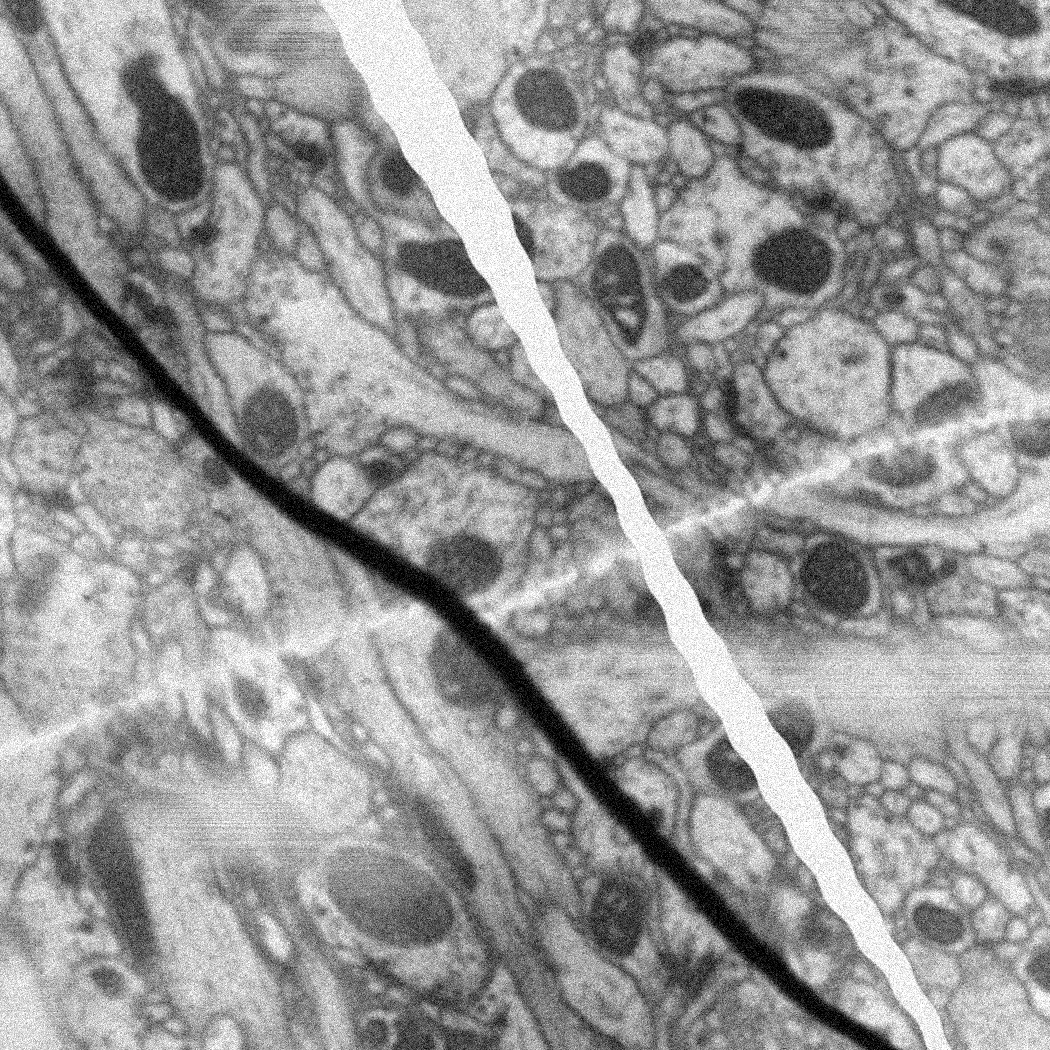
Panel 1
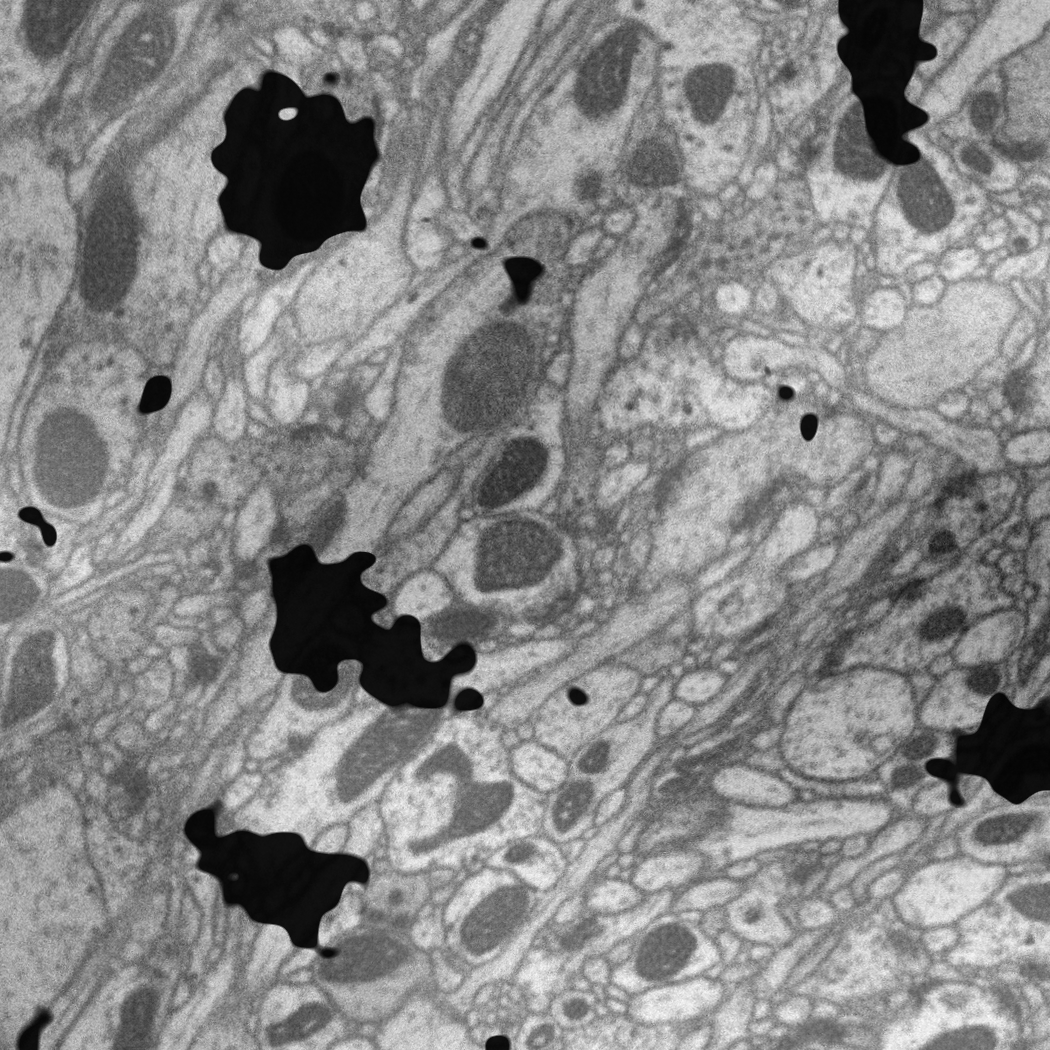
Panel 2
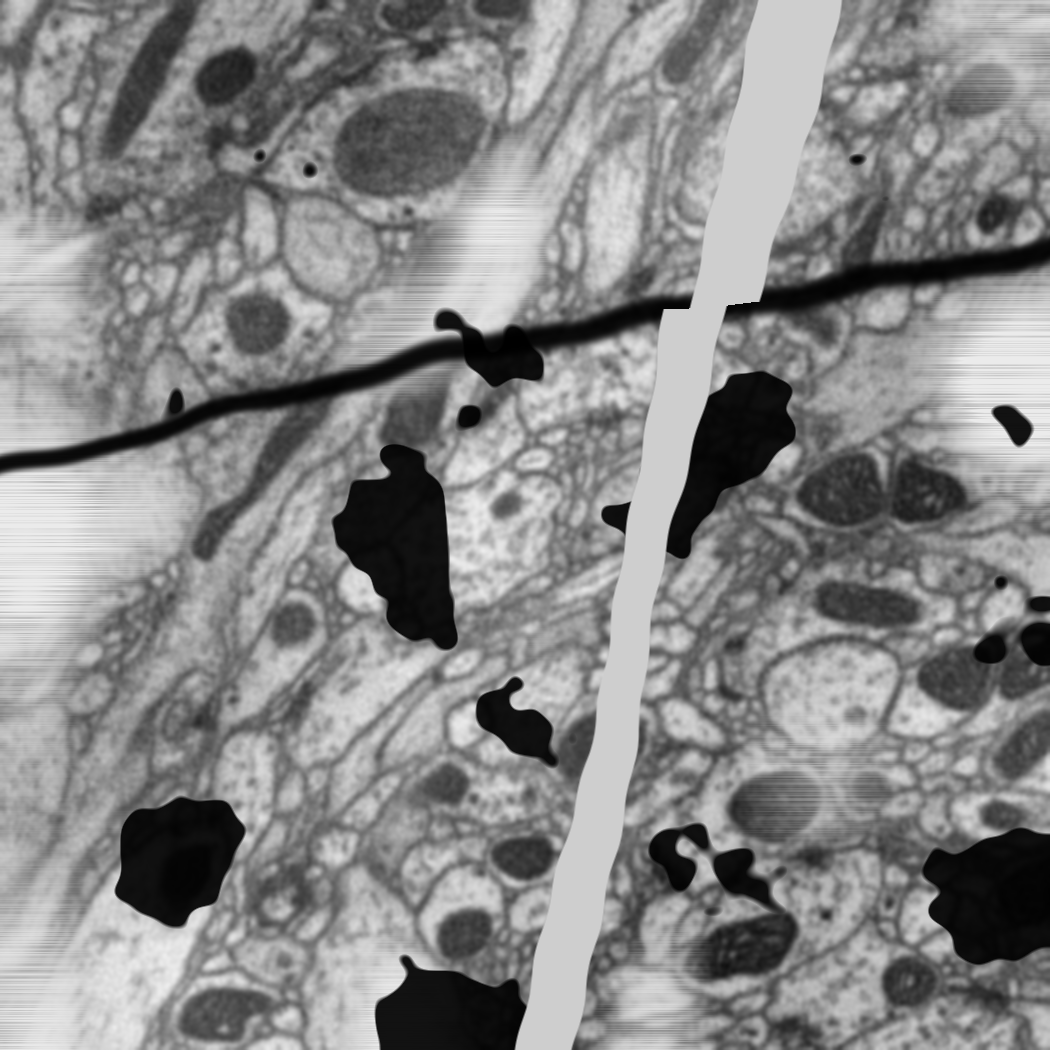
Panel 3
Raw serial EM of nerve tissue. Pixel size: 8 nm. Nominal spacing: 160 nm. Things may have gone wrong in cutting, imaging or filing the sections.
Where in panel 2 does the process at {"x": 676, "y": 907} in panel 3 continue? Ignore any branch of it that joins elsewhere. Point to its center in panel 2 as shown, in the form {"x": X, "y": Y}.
{"x": 676, "y": 869}

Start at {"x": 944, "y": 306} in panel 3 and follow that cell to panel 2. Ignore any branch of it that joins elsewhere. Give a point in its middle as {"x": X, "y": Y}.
{"x": 1030, "y": 265}

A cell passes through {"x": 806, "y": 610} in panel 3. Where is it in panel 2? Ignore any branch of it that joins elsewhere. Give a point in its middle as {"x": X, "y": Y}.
{"x": 928, "y": 619}

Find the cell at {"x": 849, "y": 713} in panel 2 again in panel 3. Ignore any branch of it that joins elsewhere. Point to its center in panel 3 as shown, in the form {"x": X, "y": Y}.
{"x": 828, "y": 698}

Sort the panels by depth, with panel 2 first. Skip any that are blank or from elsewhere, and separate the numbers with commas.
2, 1, 3

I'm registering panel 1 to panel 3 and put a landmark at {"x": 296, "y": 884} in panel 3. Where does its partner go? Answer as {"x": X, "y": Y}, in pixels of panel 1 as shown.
{"x": 305, "y": 165}

